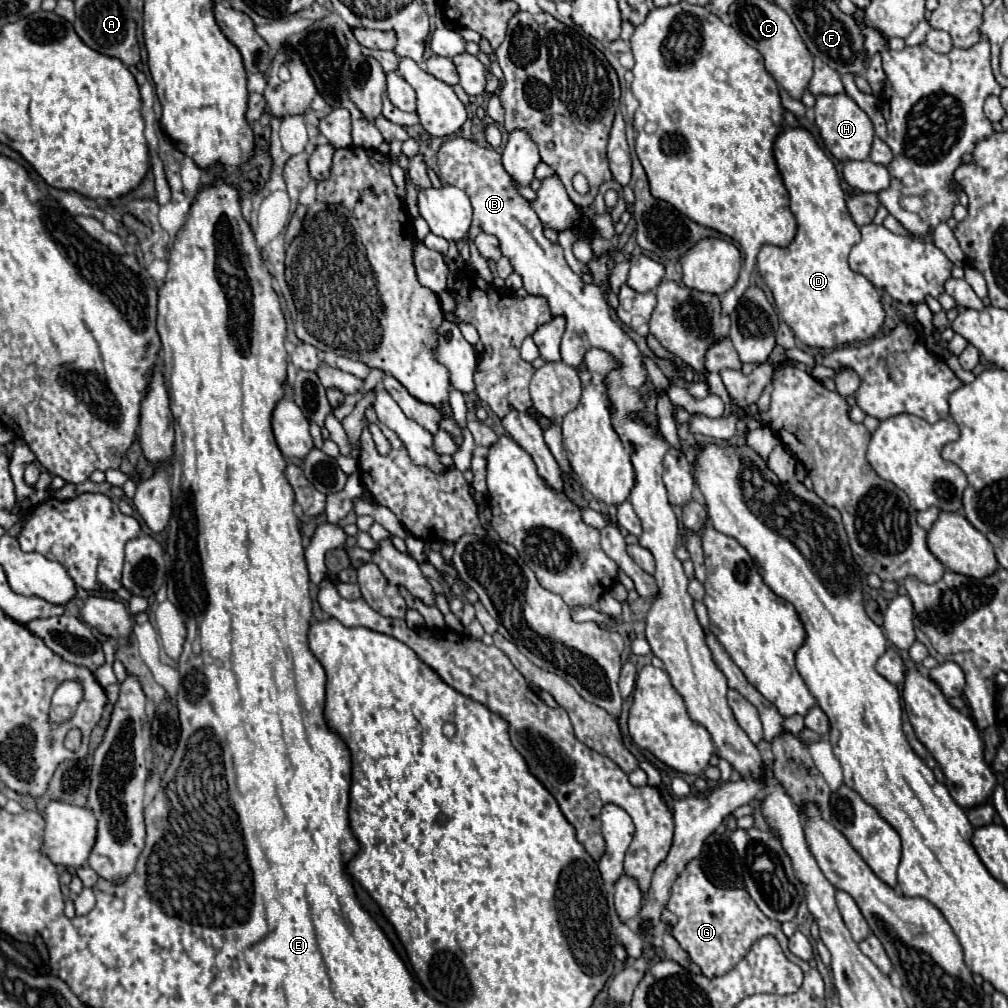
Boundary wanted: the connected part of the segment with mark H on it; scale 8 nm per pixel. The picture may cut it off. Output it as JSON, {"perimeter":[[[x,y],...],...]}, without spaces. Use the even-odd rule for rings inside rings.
{"perimeter":[[[818,96],[816,98],[816,126],[820,130],[820,138],[824,146],[830,150],[830,154],[838,160],[866,160],[870,156],[872,140],[874,140],[874,126],[864,110],[858,108],[858,104],[846,96]]]}

